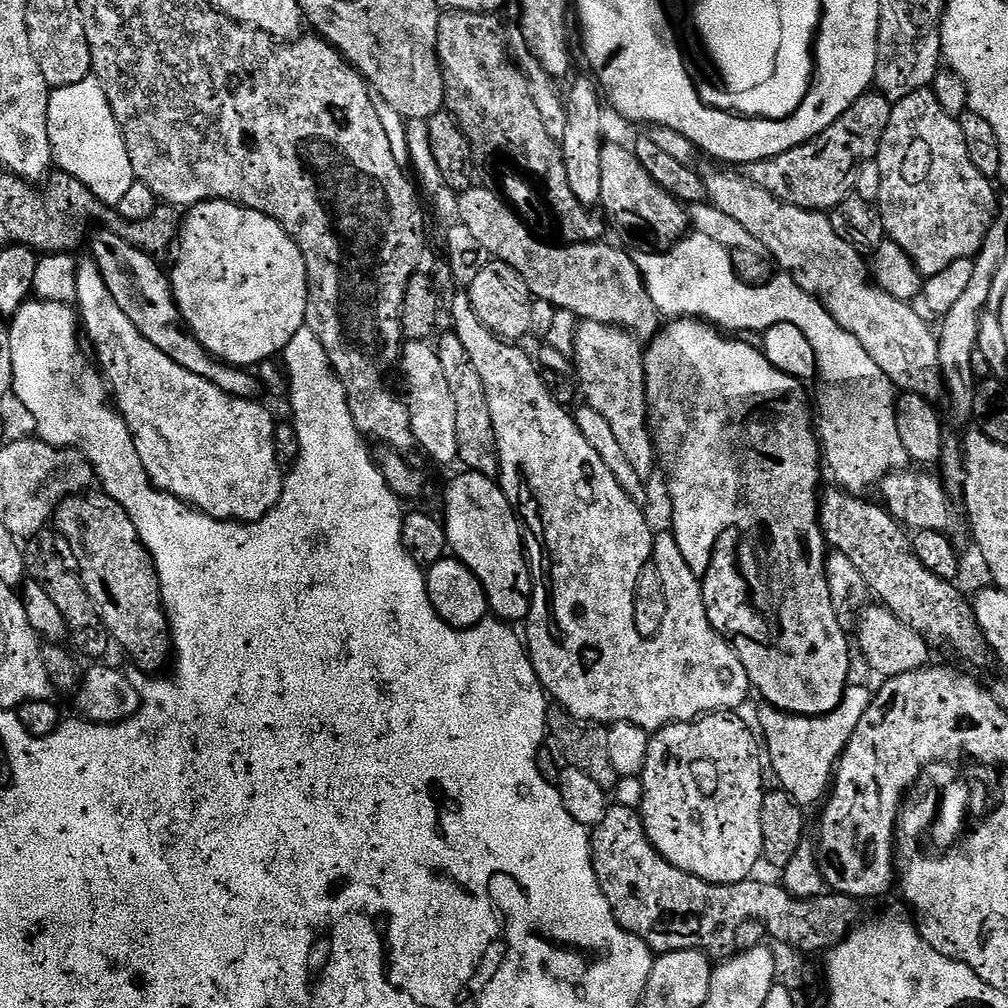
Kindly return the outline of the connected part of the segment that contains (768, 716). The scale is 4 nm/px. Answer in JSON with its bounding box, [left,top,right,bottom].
[759,684,874,800]

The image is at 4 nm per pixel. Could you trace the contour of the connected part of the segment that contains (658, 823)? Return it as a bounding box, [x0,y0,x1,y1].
[638,714,766,884]

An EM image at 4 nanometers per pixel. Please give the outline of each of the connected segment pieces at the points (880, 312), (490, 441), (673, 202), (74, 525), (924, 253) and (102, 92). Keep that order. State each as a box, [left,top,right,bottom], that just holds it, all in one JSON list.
[[703,172,945,401],[435,334,500,477],[599,143,689,252],[55,495,170,674],[874,87,998,277],[48,79,137,206]]

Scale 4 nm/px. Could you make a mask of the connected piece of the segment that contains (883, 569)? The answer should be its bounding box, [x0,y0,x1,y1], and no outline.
[818,486,989,664]

